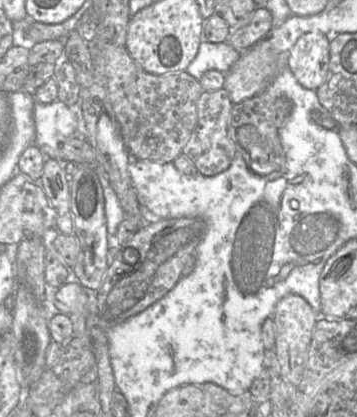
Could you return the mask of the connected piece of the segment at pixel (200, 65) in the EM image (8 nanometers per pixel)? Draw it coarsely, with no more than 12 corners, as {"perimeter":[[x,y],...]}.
{"perimeter":[[203,40],[186,72],[200,81],[209,70],[227,73],[241,53],[227,41]]}

